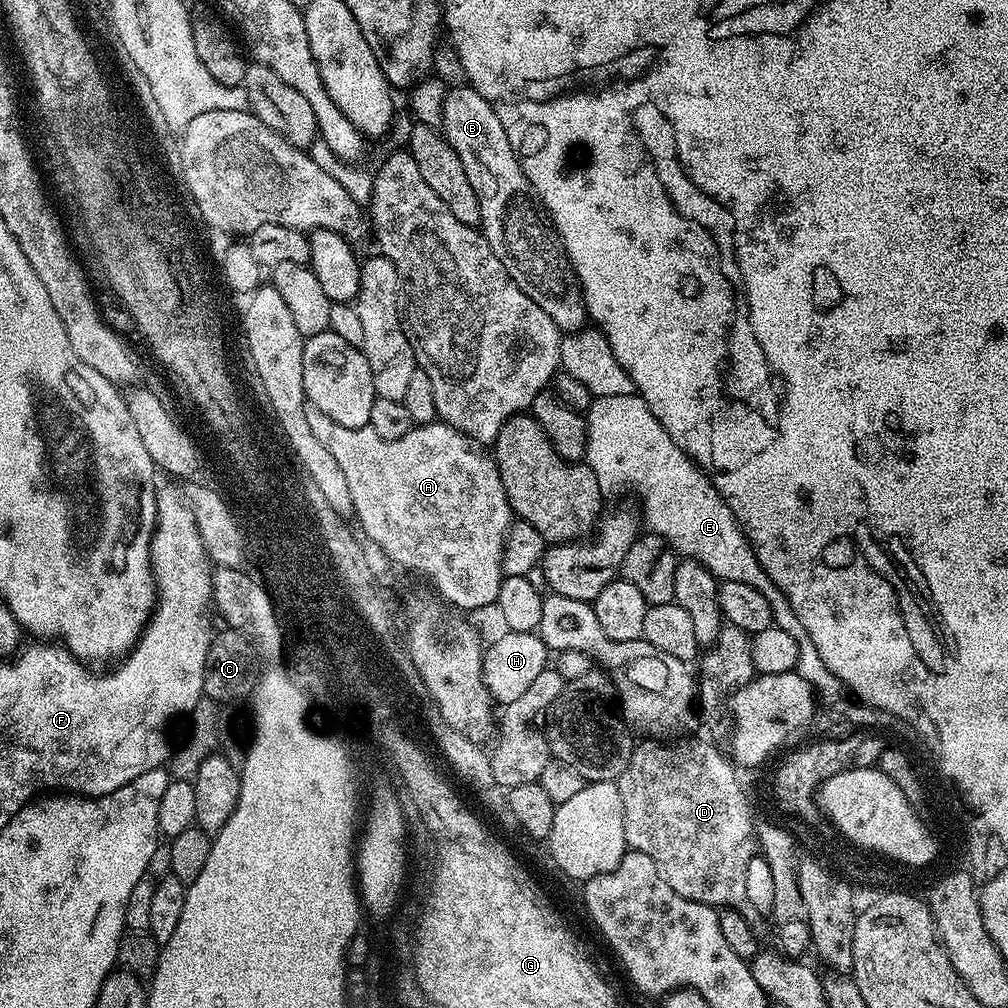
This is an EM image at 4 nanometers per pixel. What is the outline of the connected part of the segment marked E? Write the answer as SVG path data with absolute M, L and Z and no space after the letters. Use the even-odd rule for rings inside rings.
M640 395L598 396L593 399L592 405L588 407L586 413L584 460L588 468L594 470L594 478L598 478L598 486L605 497L616 496L619 492L636 491L636 496L640 499L641 509L639 508L639 511L642 513L643 523L651 535L660 536L669 548L675 550L681 557L699 560L700 564L706 566L706 570L710 570L710 574L716 577L717 581L746 582L746 586L754 586L754 590L758 590L758 594L766 594L766 602L770 602L773 625L786 630L786 634L790 634L790 638L794 638L794 643L798 645L798 662L794 669L796 673L802 678L806 678L806 682L810 682L813 693L825 705L838 702L845 695L844 684L832 673L830 666L826 666L826 662L822 662L814 642L810 642L810 634L806 634L806 626L802 626L802 622L798 622L798 618L794 614L794 606L790 606L786 594L782 594L782 590L778 590L778 586L774 586L774 582L766 574L766 570L762 570L750 542L745 538L740 524L734 518L734 514L722 498L722 494L718 494L710 477L696 465L696 462L691 460L676 445L674 438L670 438L670 434L666 434L662 422L658 422L658 418L654 418L650 406L646 406L646 402Z

